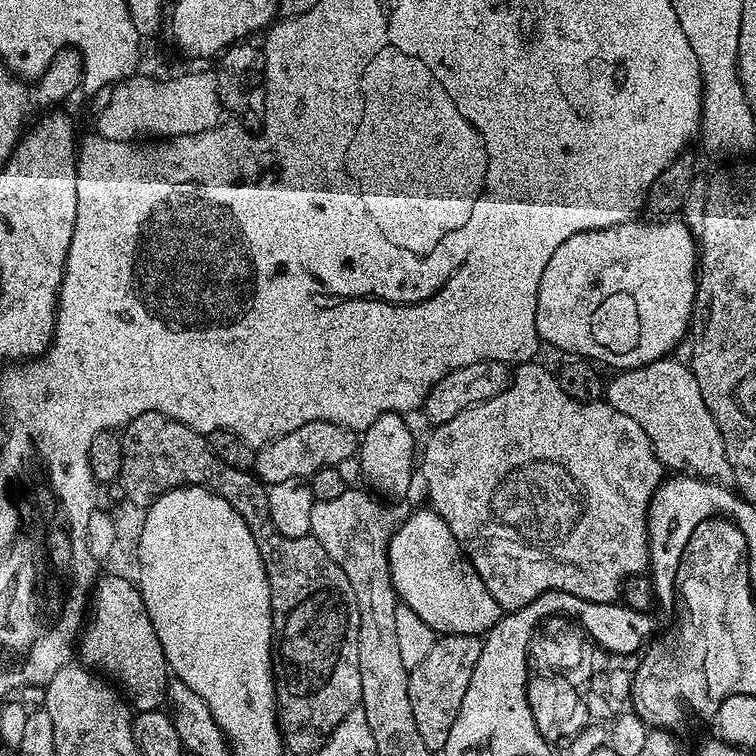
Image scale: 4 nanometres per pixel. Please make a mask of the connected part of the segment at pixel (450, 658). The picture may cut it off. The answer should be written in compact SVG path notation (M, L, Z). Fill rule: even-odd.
M441 635L430 646L430 654L426 654L426 659L418 662L418 666L414 666L408 673L414 726L418 726L422 742L426 742L433 754L443 753L446 738L450 738L450 726L454 726L454 718L458 718L458 710L462 710L462 698L470 686L474 666L478 666L478 654L482 654L483 645L483 639L478 636Z

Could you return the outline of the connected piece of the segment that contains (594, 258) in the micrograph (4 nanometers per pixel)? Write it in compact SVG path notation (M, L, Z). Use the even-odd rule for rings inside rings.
M633 218L624 224L619 224L618 226L610 226L609 228L599 228L598 230L586 230L585 232L579 232L574 234L570 238L566 238L566 242L562 242L562 246L558 246L558 250L554 250L554 255L551 256L550 262L546 262L546 270L542 270L542 282L538 282L538 306L536 307L536 329L540 335L541 341L545 345L548 344L552 348L557 348L560 352L568 352L564 354L571 354L576 358L583 358L589 362L597 362L596 360L601 360L604 364L609 364L612 370L623 370L626 368L641 368L644 364L649 364L655 360L663 360L669 355L668 352L680 339L685 335L686 337L690 332L690 325L692 323L692 310L696 307L696 281L698 279L698 240L694 235L694 232L687 227L684 221L680 218L669 218L661 219L659 222L650 222L652 224L647 224L646 221L640 220L641 218Z

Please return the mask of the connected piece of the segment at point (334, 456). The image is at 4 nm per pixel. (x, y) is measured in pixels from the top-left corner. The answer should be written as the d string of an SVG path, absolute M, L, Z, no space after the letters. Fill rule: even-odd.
M315 420L298 430L290 430L290 434L282 434L282 438L271 440L256 454L254 475L260 483L271 486L287 480L304 480L310 478L318 470L334 468L346 462L346 458L357 455L358 436L353 429L332 424L328 420Z

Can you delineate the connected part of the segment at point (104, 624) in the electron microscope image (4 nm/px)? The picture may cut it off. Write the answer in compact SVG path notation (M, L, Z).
M101 575L97 579L90 597L90 615L78 637L78 660L83 667L111 681L136 712L155 712L165 703L170 679L166 654L158 634L154 634L154 622L146 614L146 602L142 602L139 587L124 576Z

